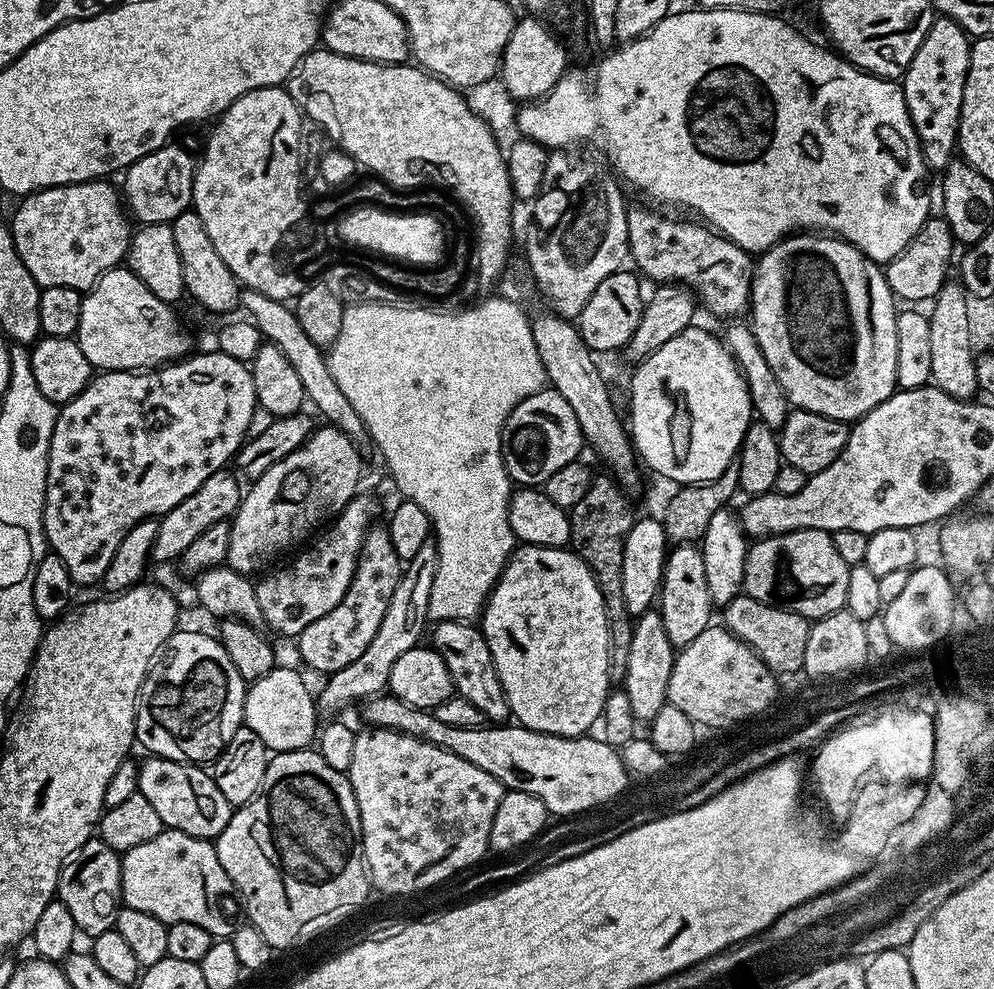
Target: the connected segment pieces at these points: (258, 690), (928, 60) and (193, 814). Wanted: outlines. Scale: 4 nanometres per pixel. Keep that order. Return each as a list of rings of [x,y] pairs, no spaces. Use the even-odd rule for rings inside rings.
[[[274,667],[270,670],[270,674],[251,681],[247,685],[244,693],[244,724],[250,730],[254,730],[254,734],[258,734],[258,738],[262,738],[262,742],[273,753],[293,752],[299,748],[309,747],[318,736],[316,716],[318,717],[317,701],[314,699],[313,693],[312,696],[308,693],[303,678],[292,668]]]
[[[937,15],[926,38],[922,38],[922,46],[918,46],[918,54],[914,54],[910,66],[904,71],[902,87],[906,110],[920,139],[920,152],[929,169],[943,170],[957,155],[962,94],[971,53],[972,40],[964,28],[949,16]]]
[[[152,756],[148,761],[140,764],[139,792],[154,806],[158,818],[162,818],[165,829],[173,828],[179,832],[185,832],[191,836],[197,836],[199,840],[212,840],[220,836],[222,830],[226,830],[226,822],[230,822],[234,811],[234,805],[226,802],[222,790],[212,781],[211,775],[203,767],[195,764],[183,764],[177,760],[164,760],[160,756]]]

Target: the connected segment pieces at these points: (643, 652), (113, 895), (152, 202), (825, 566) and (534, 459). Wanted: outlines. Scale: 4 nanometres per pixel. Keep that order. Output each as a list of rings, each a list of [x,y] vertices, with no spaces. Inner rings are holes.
[[[649,610],[635,617],[630,638],[630,659],[626,661],[626,674],[622,681],[622,691],[630,698],[630,707],[637,721],[651,722],[654,714],[662,710],[668,699],[670,674],[676,661],[676,652],[670,638],[666,638],[666,626],[659,611]]]
[[[93,838],[85,842],[79,850],[65,862],[60,871],[56,896],[70,910],[77,929],[88,938],[106,934],[116,927],[116,915],[122,907],[120,894],[121,853],[115,852],[106,842]]]
[[[169,142],[163,148],[146,154],[136,165],[127,169],[125,176],[128,177],[124,180],[124,188],[122,184],[123,199],[133,200],[132,208],[130,204],[131,219],[140,224],[171,224],[174,218],[178,218],[178,214],[189,211],[192,202],[193,175],[194,156],[192,160],[191,154],[186,149],[179,148],[175,142]]]
[[[794,530],[781,536],[765,536],[749,547],[744,592],[758,602],[797,612],[815,622],[844,608],[848,570],[848,564],[834,550],[831,532]]]
[[[551,390],[535,392],[510,413],[502,430],[502,458],[508,471],[508,476],[520,486],[543,486],[562,466],[566,466],[581,454],[580,447],[585,447],[586,441],[578,426],[578,418],[574,418],[574,410],[570,410],[570,402],[562,398],[562,394]]]

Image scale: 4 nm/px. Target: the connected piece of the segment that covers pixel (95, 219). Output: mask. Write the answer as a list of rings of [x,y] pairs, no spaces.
[[[103,179],[82,182],[81,184],[67,184],[66,186],[44,188],[41,192],[33,192],[31,196],[23,197],[23,199],[17,203],[20,205],[17,206],[16,213],[11,213],[10,216],[14,246],[18,246],[18,254],[22,257],[22,262],[26,262],[26,270],[30,270],[30,278],[34,278],[34,282],[38,282],[41,289],[49,288],[50,286],[70,286],[71,288],[87,290],[95,284],[96,280],[102,274],[106,274],[111,268],[117,267],[117,265],[127,257],[128,244],[132,241],[133,233],[133,229],[131,227],[128,228],[128,224],[130,225],[130,216],[126,211],[125,205],[122,203],[122,196],[118,191],[117,185],[115,188],[114,185],[108,183],[112,182]]]

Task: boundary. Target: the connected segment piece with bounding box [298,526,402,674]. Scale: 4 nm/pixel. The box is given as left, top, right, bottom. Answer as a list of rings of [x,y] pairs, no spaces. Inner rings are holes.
[[[373,526],[364,534],[364,545],[354,570],[354,578],[338,606],[330,610],[318,622],[310,622],[306,630],[298,633],[300,640],[300,656],[316,672],[331,674],[350,666],[354,658],[359,658],[370,646],[374,634],[378,634],[378,626],[382,626],[382,618],[386,615],[386,606],[390,606],[390,594],[394,594],[394,586],[398,586],[402,562],[394,550],[394,542],[390,542],[387,527]]]

